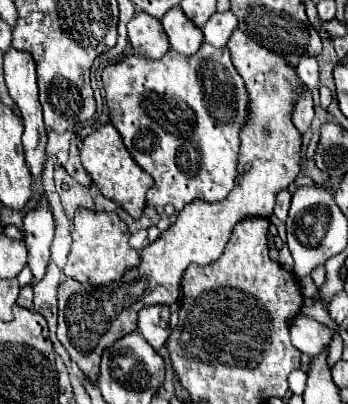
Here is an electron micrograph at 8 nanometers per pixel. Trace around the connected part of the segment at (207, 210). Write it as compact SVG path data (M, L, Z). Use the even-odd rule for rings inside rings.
M235 29L229 43L233 65L237 73L245 81L245 89L249 93L249 121L241 127L241 149L239 149L239 171L237 171L237 181L229 197L221 203L205 203L205 201L193 201L185 205L177 213L175 223L159 235L153 243L149 243L141 251L141 263L133 269L125 271L125 277L121 281L111 281L105 285L89 285L89 283L77 283L73 279L65 279L59 289L59 327L57 327L57 339L61 345L67 349L69 357L77 363L77 367L83 371L83 375L89 381L97 381L99 373L99 363L101 363L101 353L113 345L113 341L121 339L125 333L137 331L137 313L147 307L147 305L171 305L179 297L179 285L185 269L195 263L195 265L209 265L219 259L221 251L225 249L225 243L229 241L229 235L233 227L247 219L247 217L265 217L269 219L273 215L273 205L275 205L275 193L285 189L289 183L295 181L299 175L301 167L301 133L295 129L291 115L293 115L293 93L297 89L303 89L301 79L297 77L295 67L291 67L283 57L277 57L263 45L257 45L253 39L249 39L243 31Z

